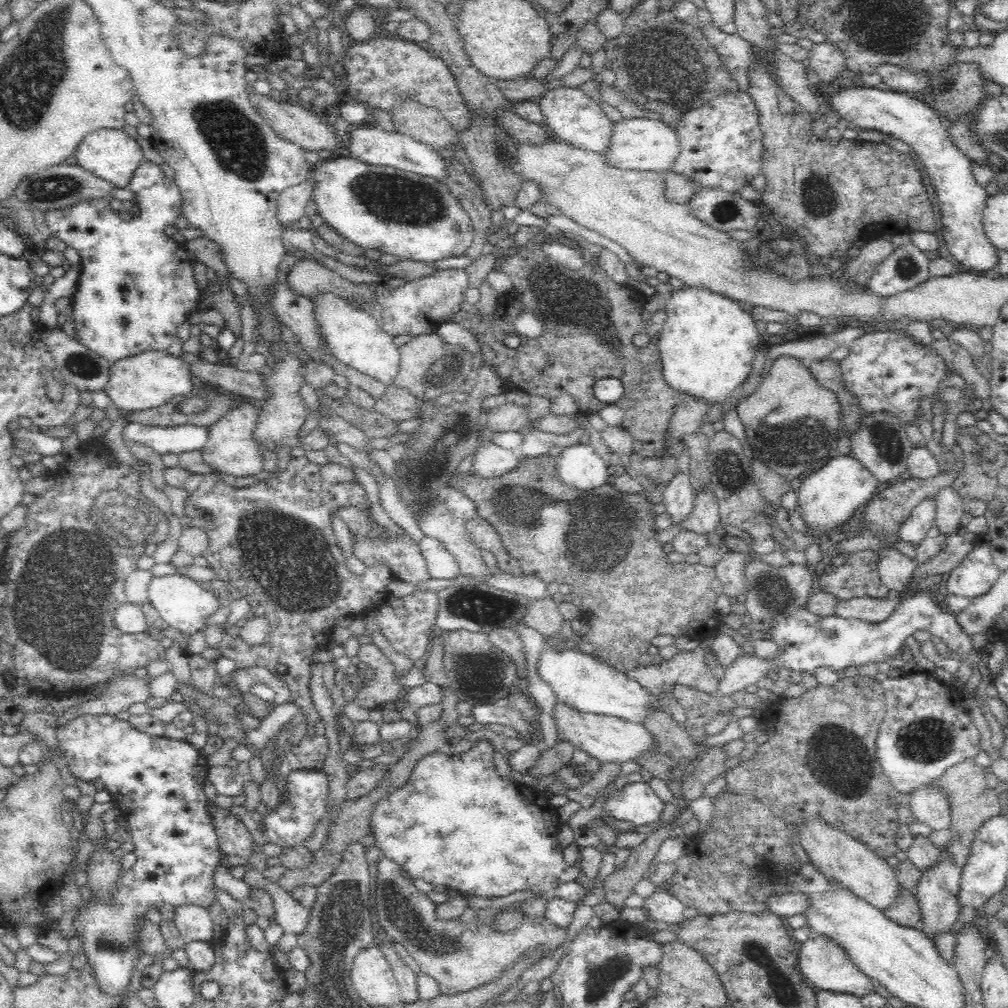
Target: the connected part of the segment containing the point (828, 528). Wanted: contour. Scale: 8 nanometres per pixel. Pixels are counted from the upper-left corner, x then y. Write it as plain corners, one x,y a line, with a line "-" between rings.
838,455
795,484
797,499
794,510
812,532
824,536
836,530
836,526
848,522
854,516
854,510
867,504
880,488
876,477
855,456

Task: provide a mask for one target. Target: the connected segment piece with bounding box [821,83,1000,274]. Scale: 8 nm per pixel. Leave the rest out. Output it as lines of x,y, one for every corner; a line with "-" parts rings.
852,86
829,88
821,99
823,109
838,112
841,119
856,130
880,130
889,140
900,139
910,144
931,178
938,196
942,217
938,220
942,243
950,254
971,273
986,272
999,264
997,249
985,236
981,217
988,198
970,171
970,161
961,153
950,138
947,128
932,107
921,98
909,93
880,90
877,87

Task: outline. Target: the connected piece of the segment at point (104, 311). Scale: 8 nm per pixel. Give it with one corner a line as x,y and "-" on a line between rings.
92,198
89,200
78,201
70,207
56,208
44,212
45,224
51,237
62,240
68,247
76,249
78,255
81,257
79,263
82,271
77,283
77,288
73,297
71,298
71,305
73,306
74,314
74,337
76,343
84,346
88,351
94,352
98,357
104,358
110,362
118,361
128,356
135,356
143,351
164,351
166,352
173,341
177,338
177,329
179,325
188,320
188,315
191,311
197,310
200,302
200,294
198,284
195,280
193,272
194,263
188,257
187,251
182,246
182,241
178,237
168,237
165,235
165,230
154,230
154,226
146,224
144,220
136,218
131,211
114,211
110,207
110,200
107,198

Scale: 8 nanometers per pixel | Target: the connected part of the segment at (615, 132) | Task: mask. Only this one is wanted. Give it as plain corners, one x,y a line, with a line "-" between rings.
624,117
621,122
612,124
608,148
604,148
600,155
604,157
604,163
620,170
654,171
658,168
668,168
668,164
672,164
678,152
680,143
677,142
676,131
660,119

